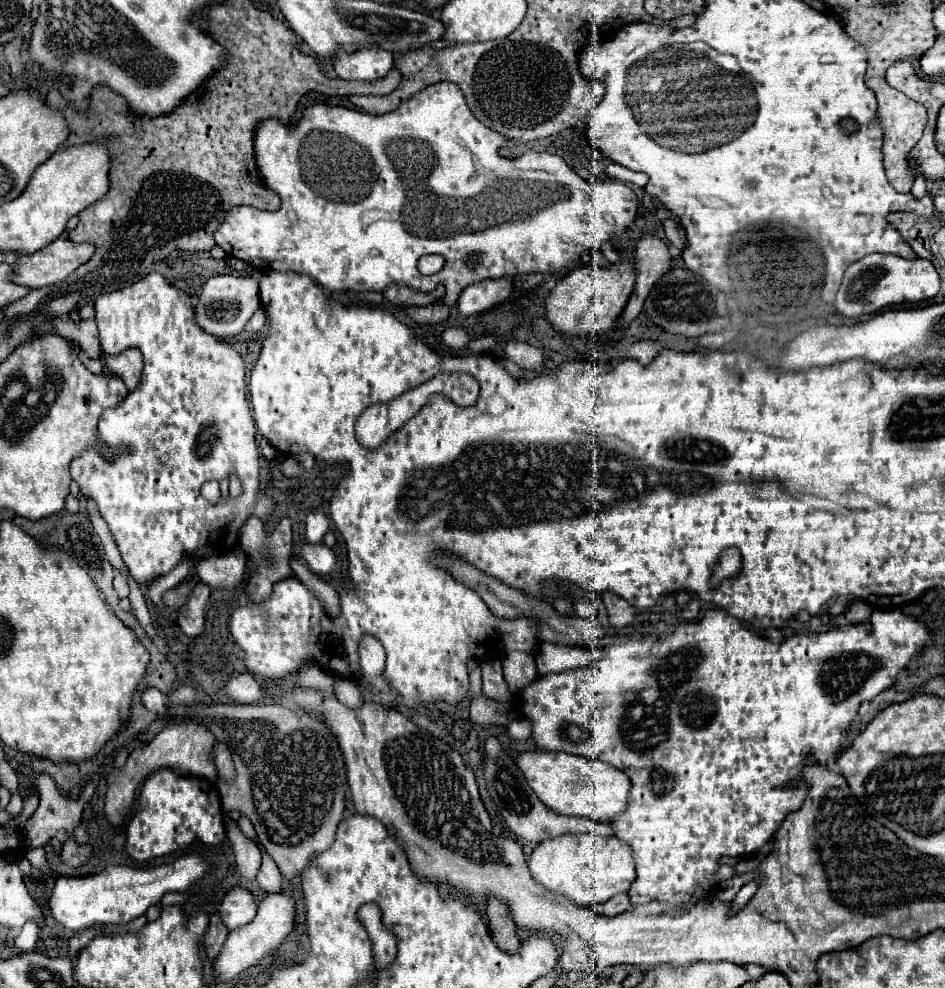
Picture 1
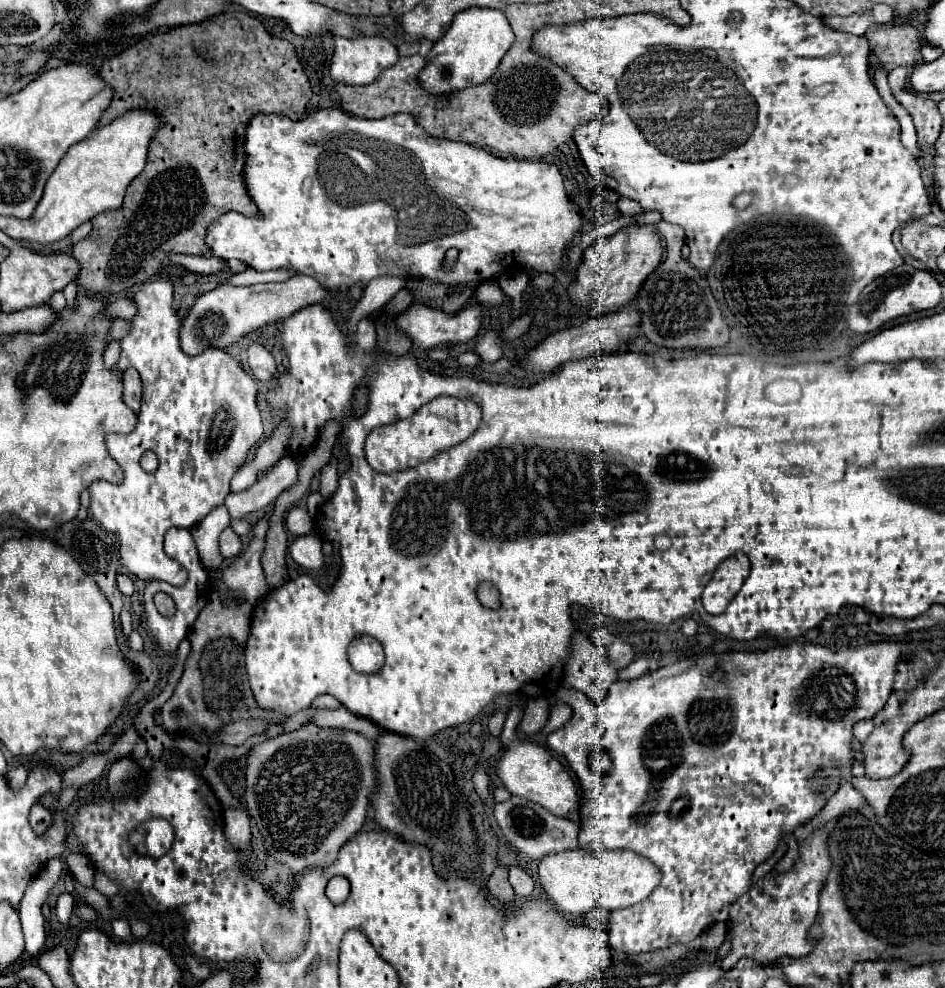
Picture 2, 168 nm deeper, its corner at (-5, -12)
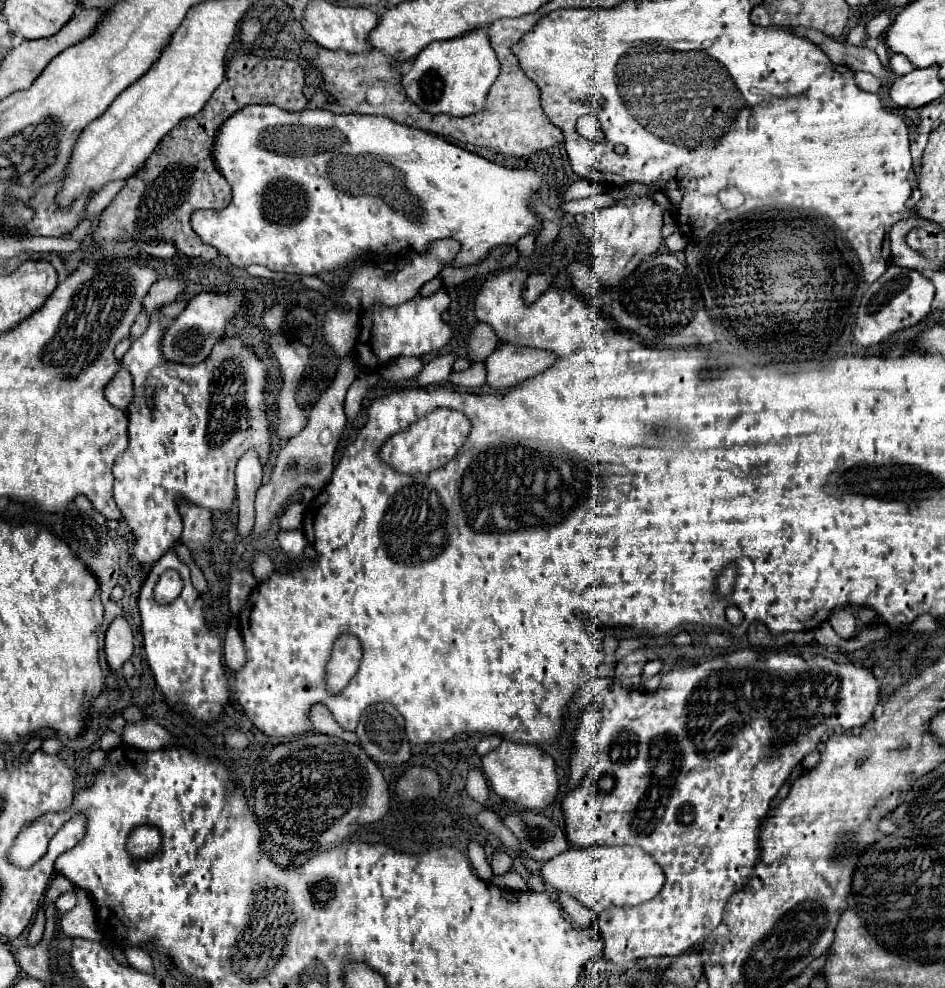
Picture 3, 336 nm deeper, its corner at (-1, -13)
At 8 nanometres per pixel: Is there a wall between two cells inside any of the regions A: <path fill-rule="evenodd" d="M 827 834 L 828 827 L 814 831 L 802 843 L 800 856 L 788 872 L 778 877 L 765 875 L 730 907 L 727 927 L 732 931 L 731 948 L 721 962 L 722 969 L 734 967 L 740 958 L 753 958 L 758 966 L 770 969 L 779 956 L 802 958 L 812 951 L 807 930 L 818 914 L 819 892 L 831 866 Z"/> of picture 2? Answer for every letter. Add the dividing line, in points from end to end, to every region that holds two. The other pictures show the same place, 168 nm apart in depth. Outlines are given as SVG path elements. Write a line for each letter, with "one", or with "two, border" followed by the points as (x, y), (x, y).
A: one

